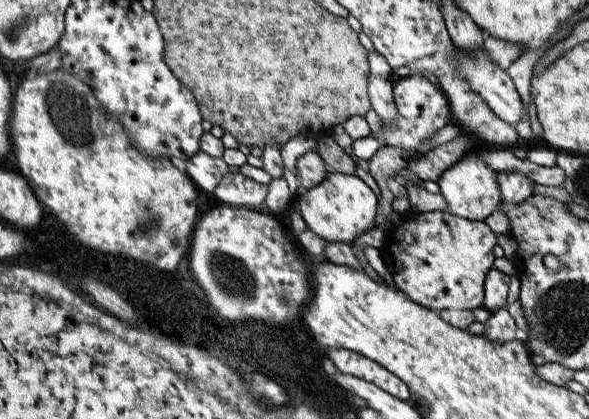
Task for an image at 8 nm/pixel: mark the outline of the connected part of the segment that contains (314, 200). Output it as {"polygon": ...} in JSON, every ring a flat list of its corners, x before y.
{"polygon":[[328,172,320,185,301,191,294,199,308,228,328,242,349,244,361,233,376,228,378,198,357,175]]}

